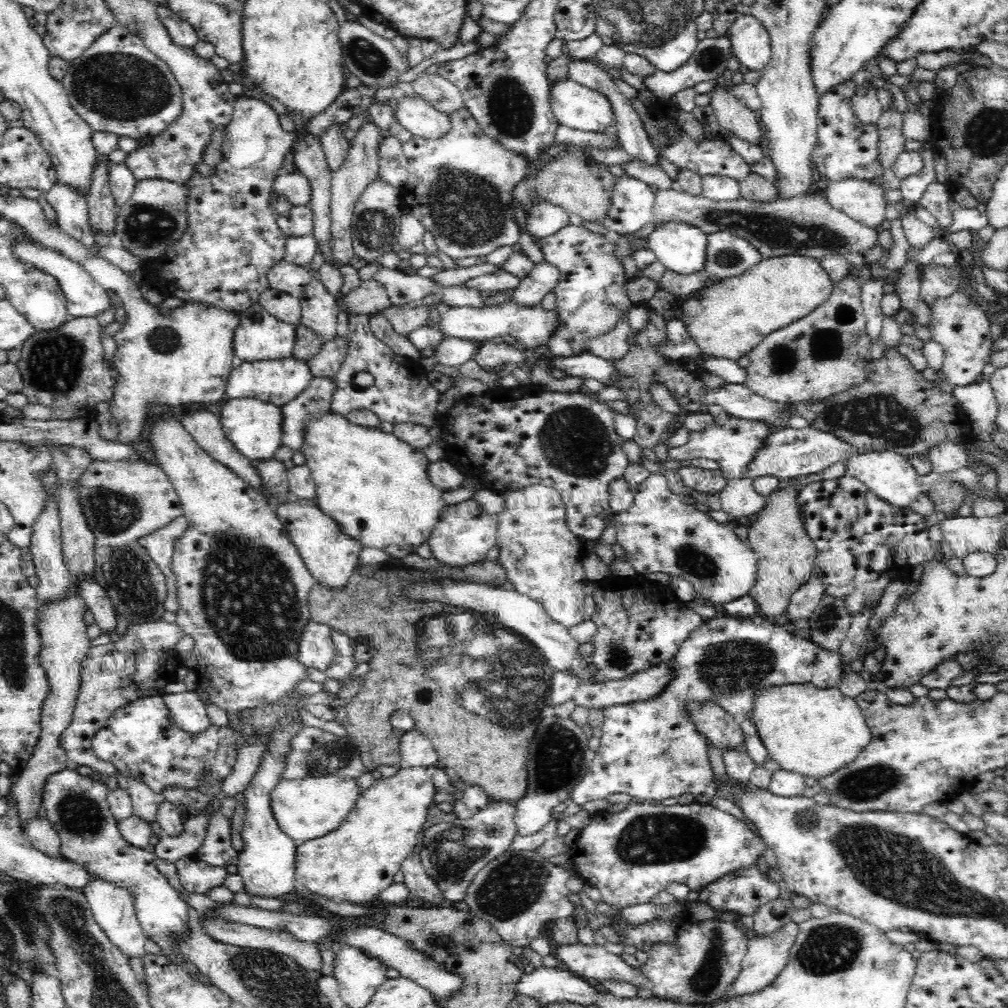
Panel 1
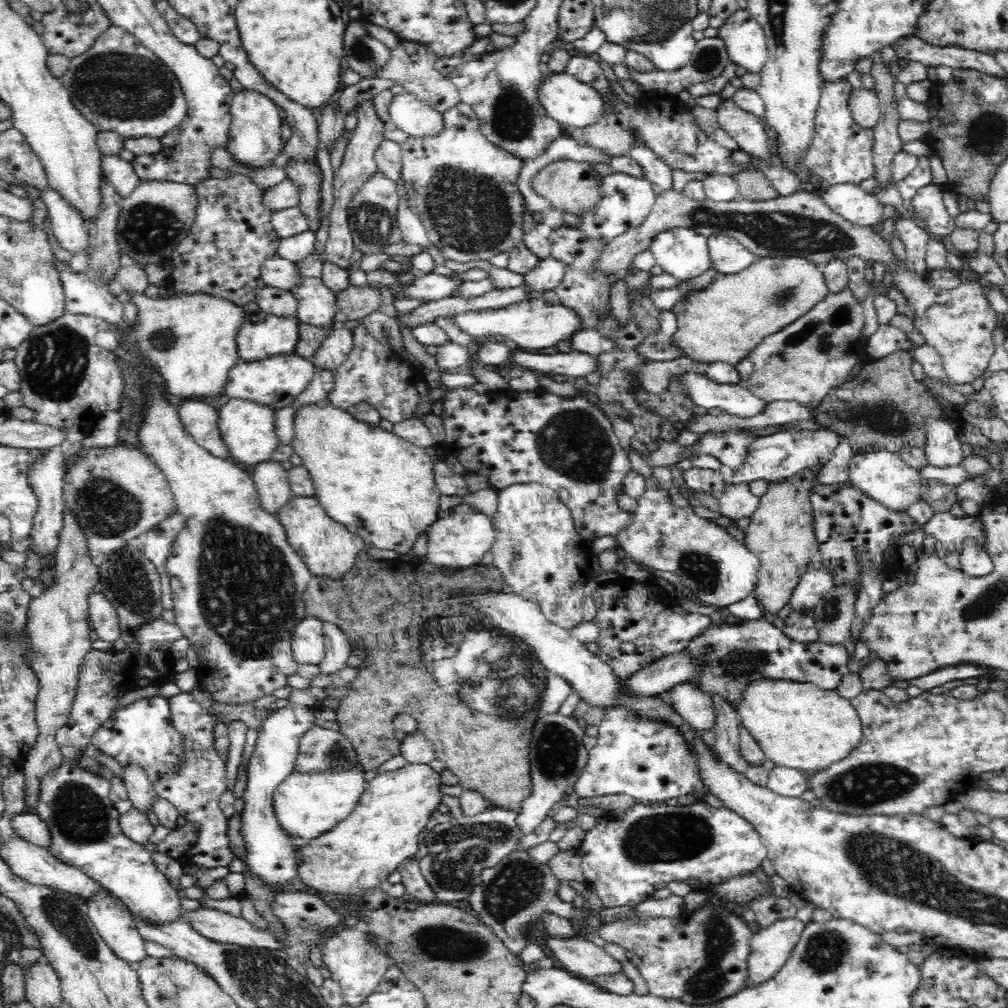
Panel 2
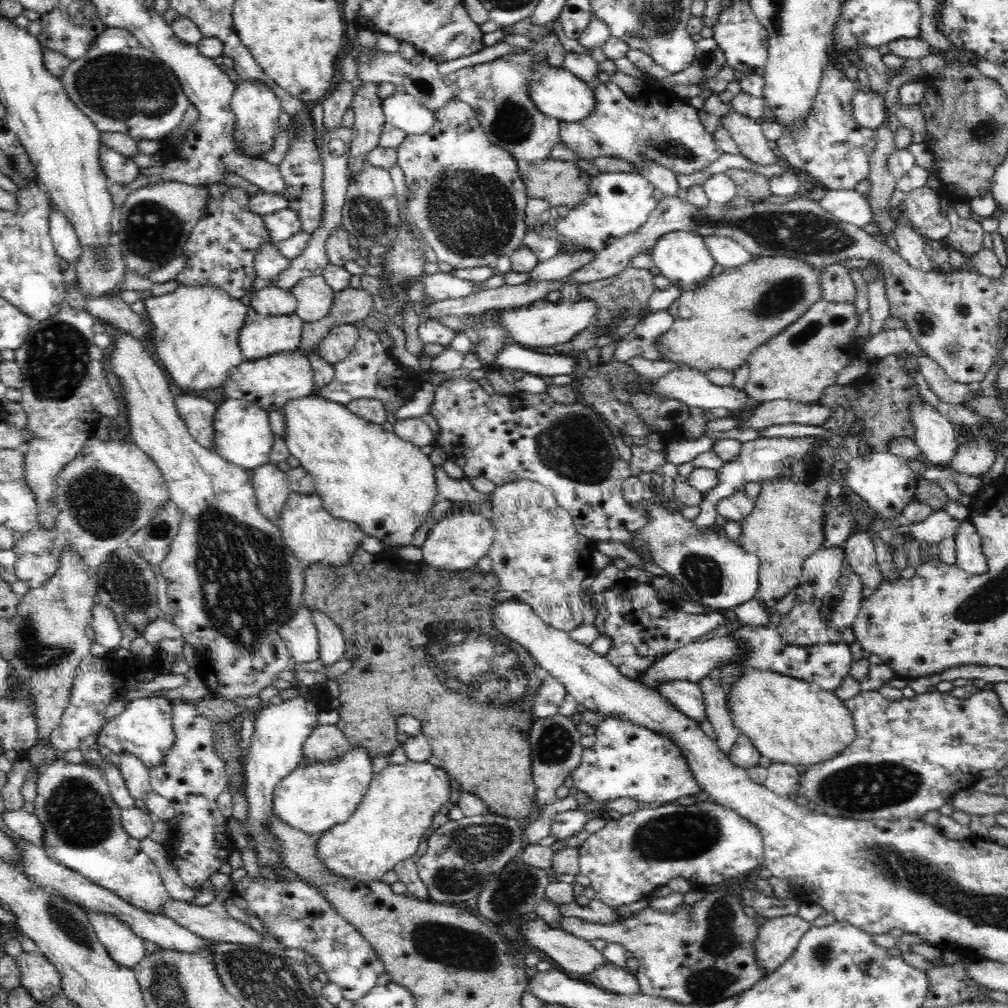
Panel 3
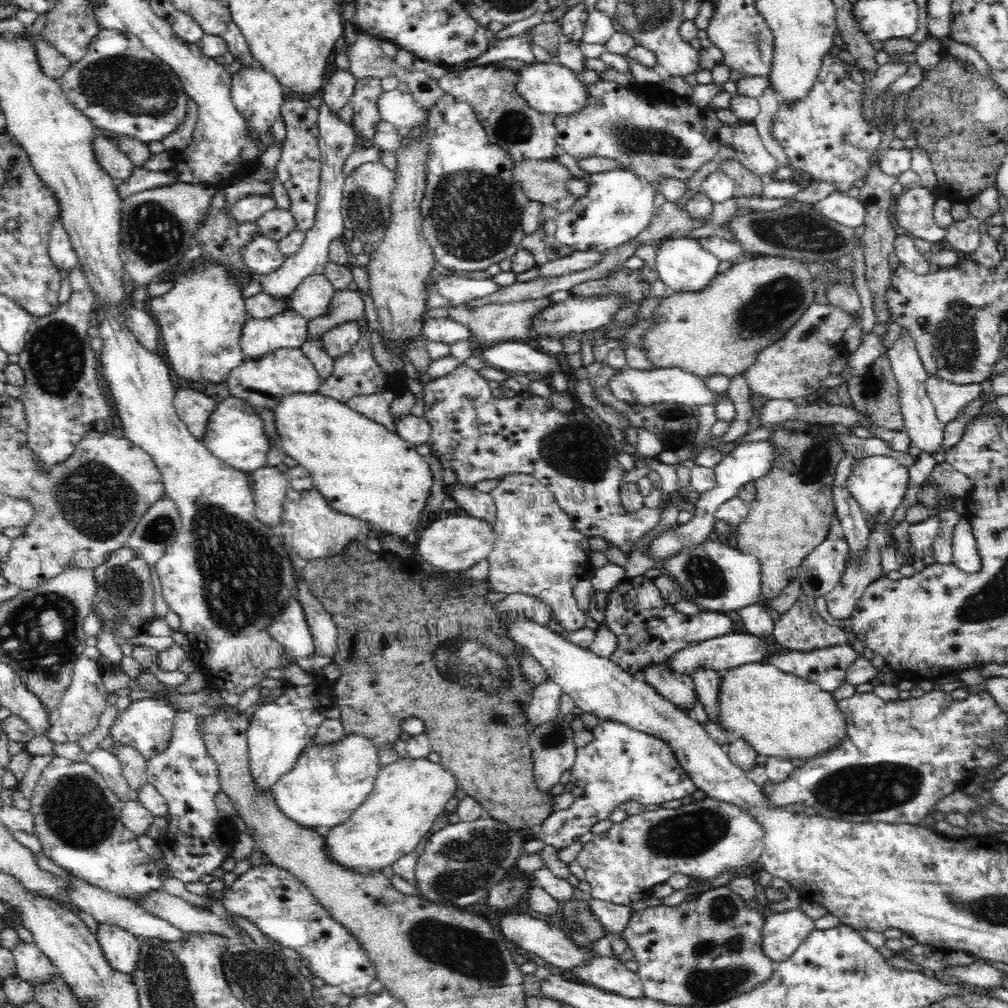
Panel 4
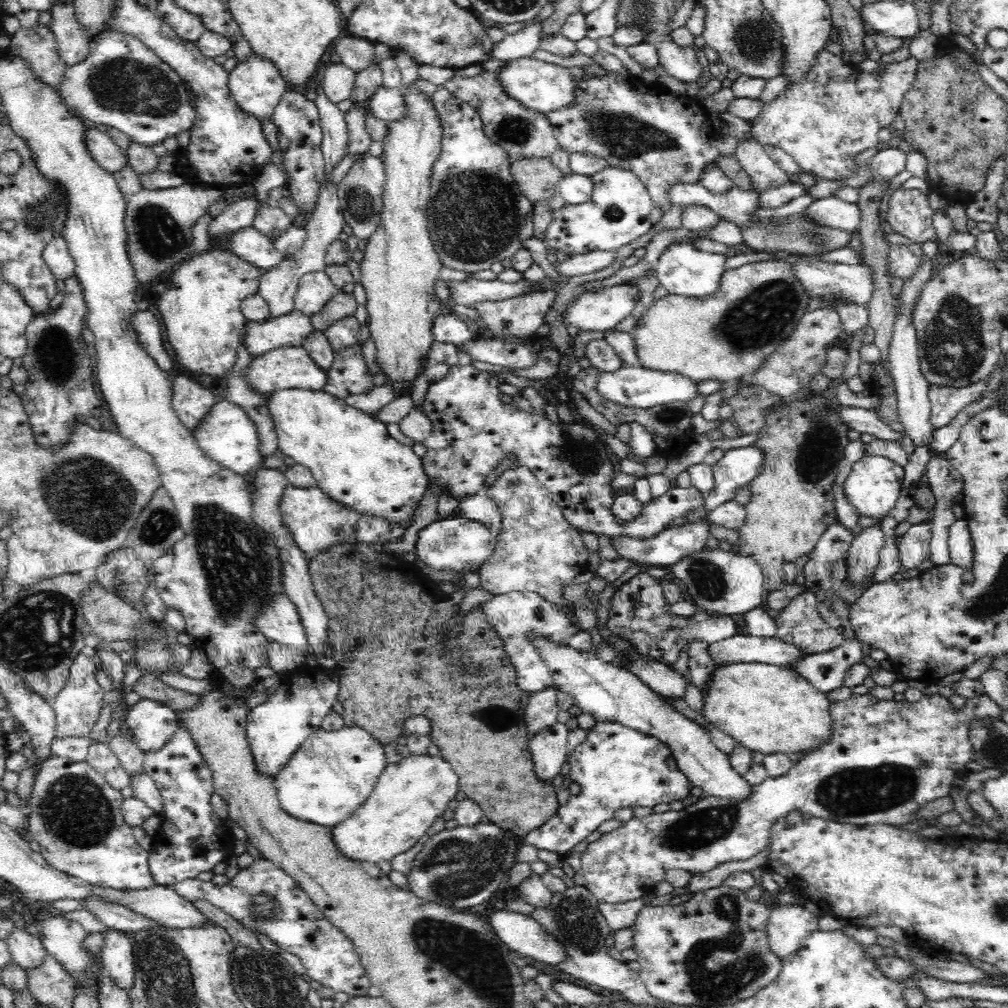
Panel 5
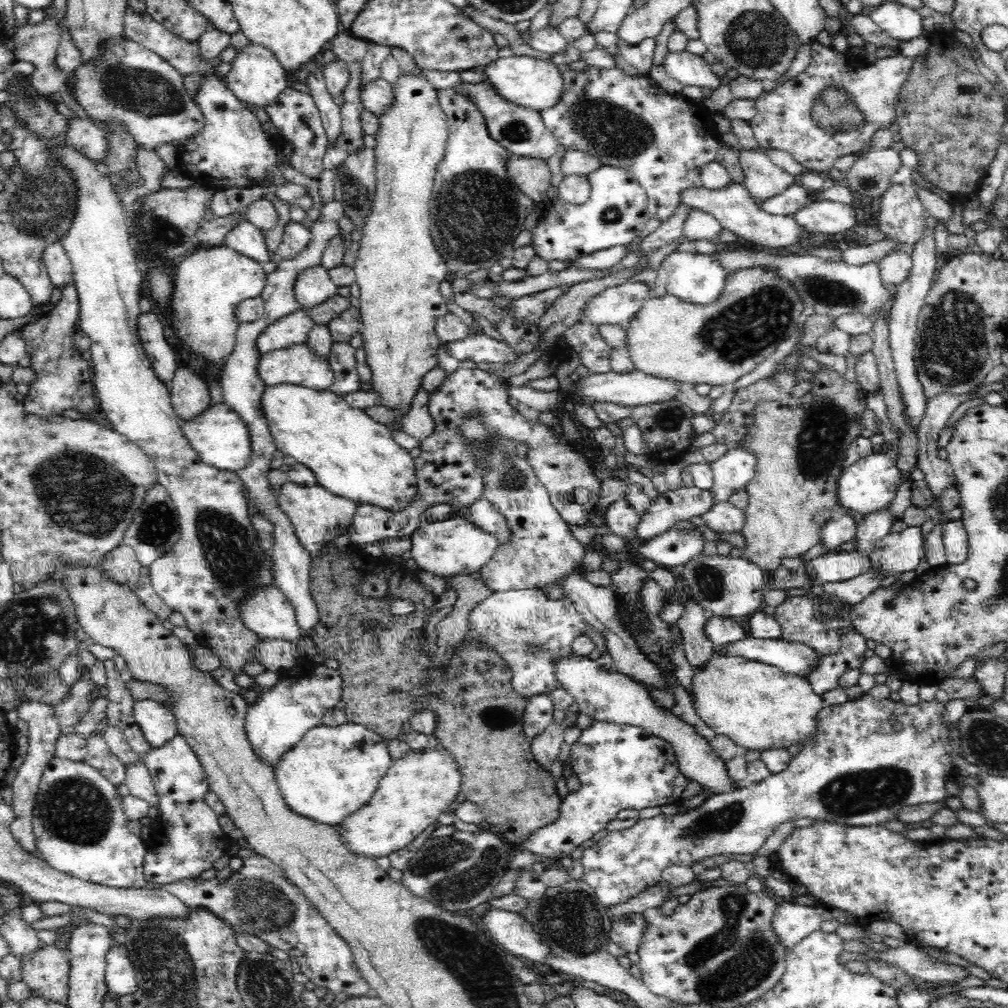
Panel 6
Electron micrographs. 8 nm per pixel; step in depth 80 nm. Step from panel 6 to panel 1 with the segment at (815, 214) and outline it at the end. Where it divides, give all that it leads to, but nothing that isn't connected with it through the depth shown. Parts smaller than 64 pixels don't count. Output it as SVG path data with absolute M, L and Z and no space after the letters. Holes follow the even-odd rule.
M854 178L822 182L822 193L835 209L870 228L885 219L886 189L872 180Z

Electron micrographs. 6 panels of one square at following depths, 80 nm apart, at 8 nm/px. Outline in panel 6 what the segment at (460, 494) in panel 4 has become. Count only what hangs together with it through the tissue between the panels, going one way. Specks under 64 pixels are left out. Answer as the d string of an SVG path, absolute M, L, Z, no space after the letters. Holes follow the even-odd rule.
M484 495L467 506L465 517L484 529L484 532L494 535L499 544L507 543L510 540L510 529L506 517L498 512Z

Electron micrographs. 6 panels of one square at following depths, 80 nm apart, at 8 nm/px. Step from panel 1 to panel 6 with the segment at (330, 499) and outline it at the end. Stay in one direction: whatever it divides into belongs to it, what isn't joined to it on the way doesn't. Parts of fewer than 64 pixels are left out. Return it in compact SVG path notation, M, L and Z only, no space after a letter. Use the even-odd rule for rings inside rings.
M280 384L262 392L262 411L277 449L310 468L326 491L358 504L400 510L418 492L414 458L399 445L388 425L373 420L364 410L346 403L328 390Z

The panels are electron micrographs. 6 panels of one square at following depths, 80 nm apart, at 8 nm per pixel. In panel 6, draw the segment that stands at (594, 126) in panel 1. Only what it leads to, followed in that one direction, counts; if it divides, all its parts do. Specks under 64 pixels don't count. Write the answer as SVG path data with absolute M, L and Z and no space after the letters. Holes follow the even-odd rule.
M512 54L511 56L501 56L498 60L486 64L482 69L485 72L485 80L496 89L498 95L502 96L504 100L530 110L540 111L544 108L552 108L564 92L562 70L559 65L555 65L551 60Z

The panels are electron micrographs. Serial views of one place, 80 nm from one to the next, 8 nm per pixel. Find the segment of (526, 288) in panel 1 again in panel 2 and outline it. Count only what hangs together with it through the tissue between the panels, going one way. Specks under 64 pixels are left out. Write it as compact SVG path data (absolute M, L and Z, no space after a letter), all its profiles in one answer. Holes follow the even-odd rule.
M555 258L542 259L524 275L523 285L534 300L541 298L547 290L556 288L566 274L566 265Z

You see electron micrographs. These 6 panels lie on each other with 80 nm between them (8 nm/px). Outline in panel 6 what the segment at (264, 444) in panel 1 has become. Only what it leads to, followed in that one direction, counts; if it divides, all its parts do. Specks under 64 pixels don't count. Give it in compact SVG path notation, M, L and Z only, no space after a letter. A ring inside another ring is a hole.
M225 403L211 404L194 421L179 420L179 424L182 433L186 435L186 440L190 441L192 449L198 453L198 458L202 459L202 462L219 468L220 471L231 472L243 470L250 464L252 439L250 438L248 425Z

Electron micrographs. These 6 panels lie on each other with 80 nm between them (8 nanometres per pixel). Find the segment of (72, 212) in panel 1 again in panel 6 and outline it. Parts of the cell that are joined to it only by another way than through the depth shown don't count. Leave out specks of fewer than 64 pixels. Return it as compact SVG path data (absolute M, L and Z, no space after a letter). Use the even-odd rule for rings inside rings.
M61 241L49 244L42 253L43 263L54 288L63 289L73 280L73 264Z

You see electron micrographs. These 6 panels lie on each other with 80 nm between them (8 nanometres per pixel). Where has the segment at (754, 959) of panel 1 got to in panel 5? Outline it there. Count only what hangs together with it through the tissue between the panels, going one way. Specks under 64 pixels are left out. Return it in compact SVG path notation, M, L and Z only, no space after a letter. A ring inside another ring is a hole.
M798 905L780 906L771 910L766 925L770 951L780 959L797 952L802 939L819 929L819 918Z

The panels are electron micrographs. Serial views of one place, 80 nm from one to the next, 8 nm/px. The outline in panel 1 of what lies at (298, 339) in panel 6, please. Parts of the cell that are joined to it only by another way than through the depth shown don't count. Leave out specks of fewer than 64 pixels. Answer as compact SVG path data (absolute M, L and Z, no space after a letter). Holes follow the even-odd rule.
M260 303L246 308L239 313L240 324L234 333L234 355L242 362L257 360L280 360L292 357L294 344L296 342L296 326L282 322L268 314Z

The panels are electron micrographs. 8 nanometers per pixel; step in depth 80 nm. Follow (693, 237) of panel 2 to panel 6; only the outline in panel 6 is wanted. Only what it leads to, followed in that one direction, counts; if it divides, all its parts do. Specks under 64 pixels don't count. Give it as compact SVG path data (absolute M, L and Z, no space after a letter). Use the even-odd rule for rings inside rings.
M673 251L662 260L658 269L655 284L663 284L667 293L684 301L705 305L716 300L724 288L728 272L718 263L718 259L711 254Z

